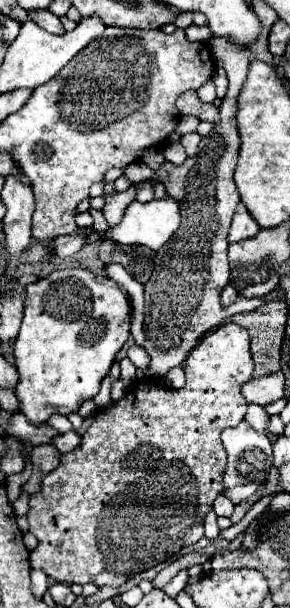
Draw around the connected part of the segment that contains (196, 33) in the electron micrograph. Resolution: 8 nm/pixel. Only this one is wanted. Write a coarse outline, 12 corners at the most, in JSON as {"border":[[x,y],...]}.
{"border":[[191,25],[185,29],[191,41],[209,41],[211,29]]}

